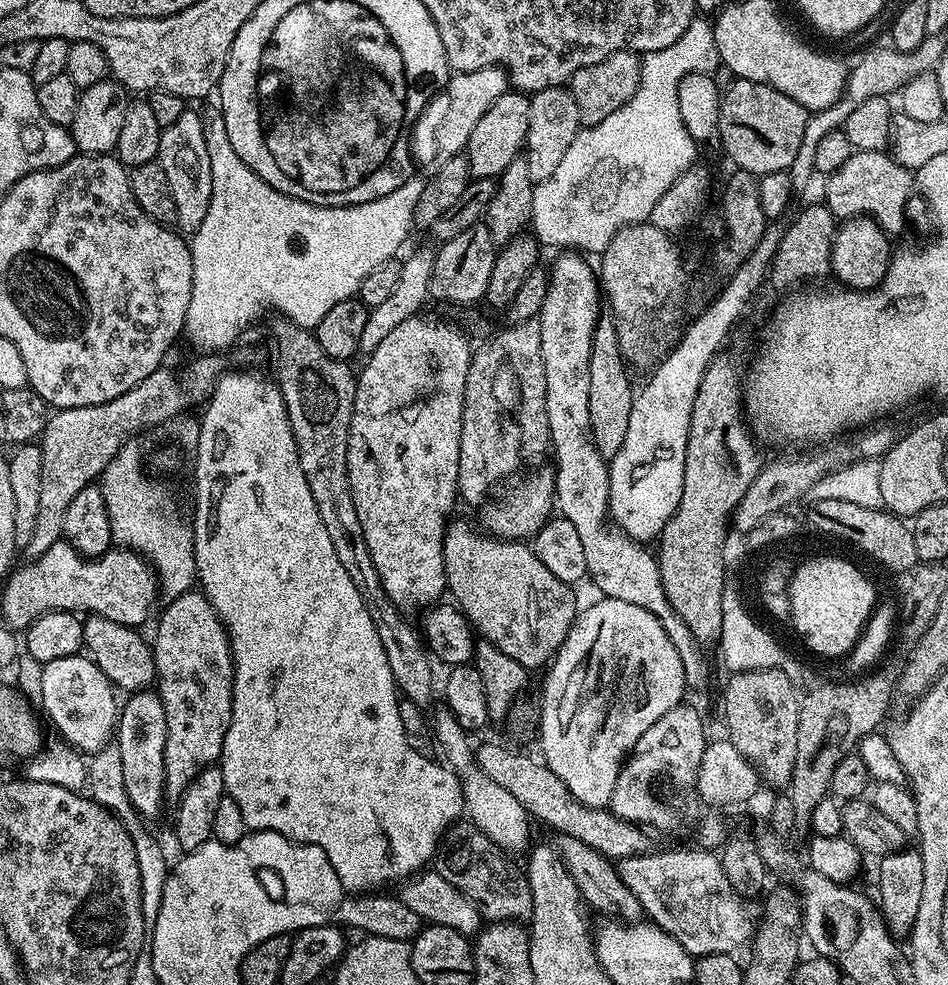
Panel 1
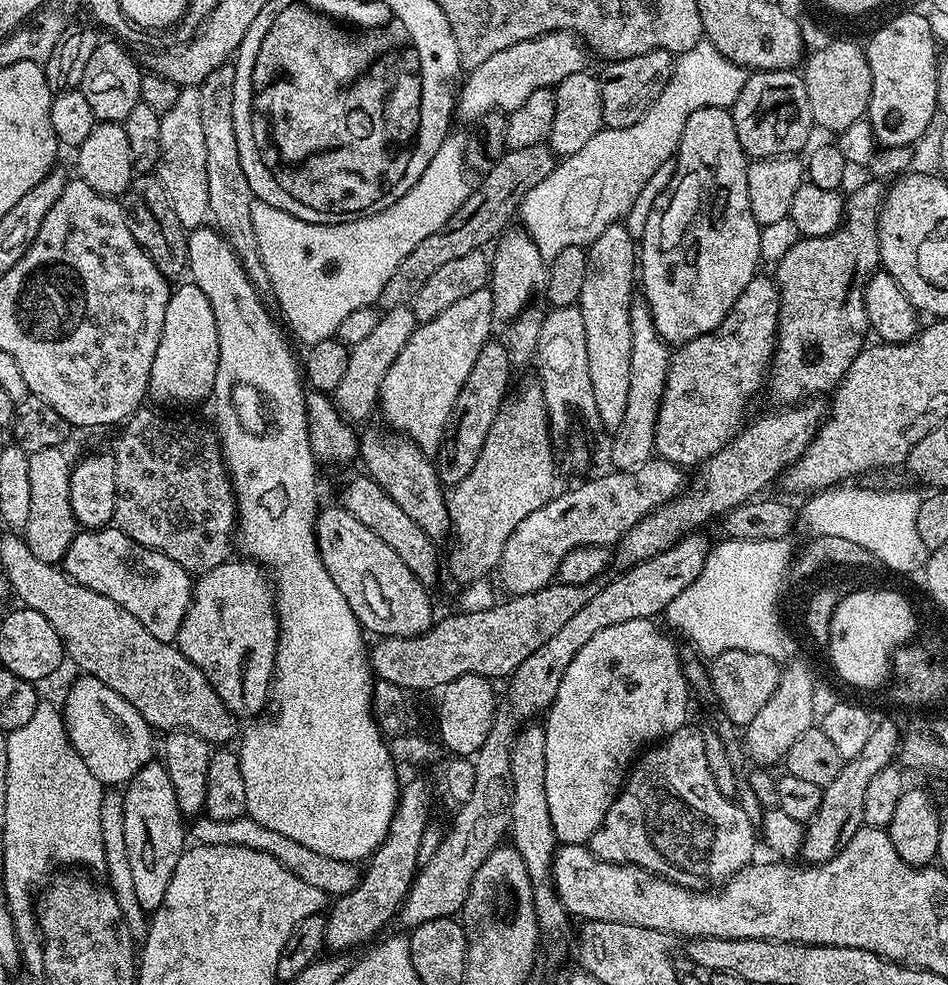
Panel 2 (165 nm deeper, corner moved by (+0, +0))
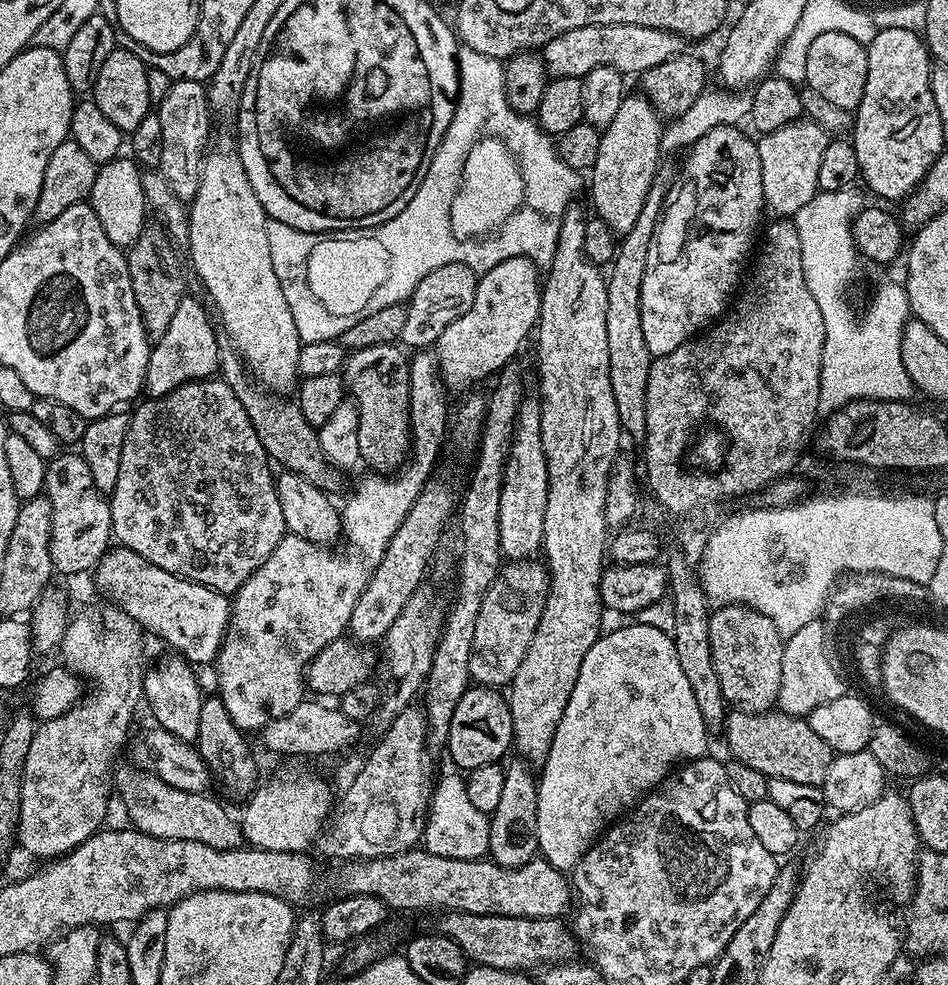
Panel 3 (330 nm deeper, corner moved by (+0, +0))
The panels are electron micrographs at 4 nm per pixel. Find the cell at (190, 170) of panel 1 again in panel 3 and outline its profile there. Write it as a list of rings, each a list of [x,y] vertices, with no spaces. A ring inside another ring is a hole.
[[[174,80],[158,104],[158,115],[162,122],[162,158],[158,171],[170,184],[170,190],[179,200],[191,202],[200,185],[200,172],[204,168],[204,157],[208,144],[208,90],[198,82]]]

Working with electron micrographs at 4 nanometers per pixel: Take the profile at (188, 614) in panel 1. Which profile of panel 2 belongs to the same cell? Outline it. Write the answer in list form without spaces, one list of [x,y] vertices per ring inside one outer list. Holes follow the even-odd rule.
[[[229,558],[225,564],[195,577],[192,601],[174,644],[206,676],[232,715],[256,718],[270,700],[280,622],[276,618],[274,584],[269,573],[247,558],[236,559]]]

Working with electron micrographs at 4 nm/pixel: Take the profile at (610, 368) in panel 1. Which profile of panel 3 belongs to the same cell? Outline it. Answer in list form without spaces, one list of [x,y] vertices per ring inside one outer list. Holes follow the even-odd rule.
[[[643,94],[625,95],[614,122],[601,131],[598,158],[594,158],[594,166],[590,169],[592,204],[596,207],[595,215],[606,222],[617,237],[625,236],[633,228],[646,203],[646,194],[650,194],[650,186],[662,160],[661,131],[662,117]]]

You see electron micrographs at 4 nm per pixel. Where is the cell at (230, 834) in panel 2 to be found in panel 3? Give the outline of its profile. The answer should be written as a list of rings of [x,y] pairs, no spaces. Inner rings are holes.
[[[136,766],[120,767],[115,771],[114,784],[125,808],[131,818],[129,820],[137,831],[145,832],[156,840],[185,840],[186,842],[202,842],[202,846],[214,846],[218,850],[234,850],[245,843],[245,836],[241,825],[212,797],[208,792],[187,792],[178,790],[162,778],[158,778],[153,772],[147,772]]]

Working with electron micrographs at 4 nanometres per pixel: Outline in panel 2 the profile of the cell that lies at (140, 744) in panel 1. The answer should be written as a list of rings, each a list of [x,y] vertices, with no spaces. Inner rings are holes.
[[[153,762],[142,766],[138,774],[129,780],[123,789],[124,813],[122,822],[126,822],[126,854],[130,858],[130,874],[134,874],[134,894],[138,894],[138,906],[142,906],[145,914],[151,914],[162,906],[162,898],[166,898],[166,886],[170,886],[170,878],[174,874],[174,866],[178,866],[178,858],[182,858],[186,847],[186,820],[178,810],[178,798],[174,798],[174,785],[170,783],[170,774],[166,774],[163,763]]]

